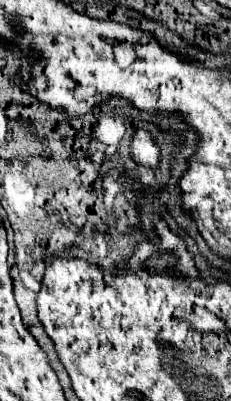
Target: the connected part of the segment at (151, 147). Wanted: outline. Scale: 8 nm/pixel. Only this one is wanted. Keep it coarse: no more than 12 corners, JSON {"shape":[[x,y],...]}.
{"shape":[[136,131],[132,157],[146,167],[158,165],[150,133]]}

